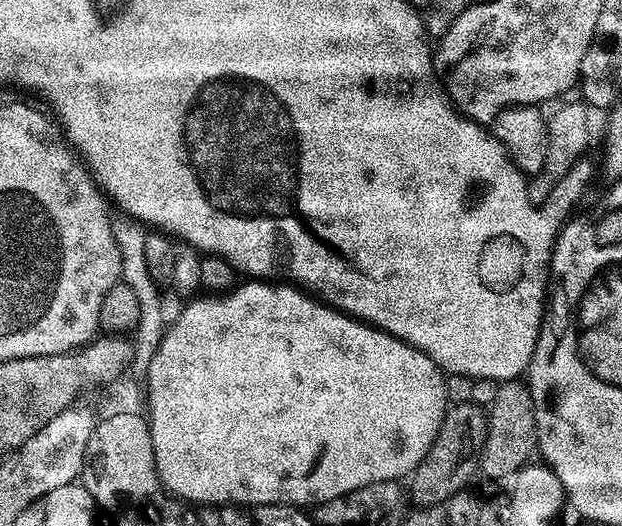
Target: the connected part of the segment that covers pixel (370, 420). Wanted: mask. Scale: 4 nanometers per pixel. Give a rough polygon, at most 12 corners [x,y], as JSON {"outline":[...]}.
{"outline":[[292,283],[191,301],[147,377],[160,487],[400,481],[446,373]]}

